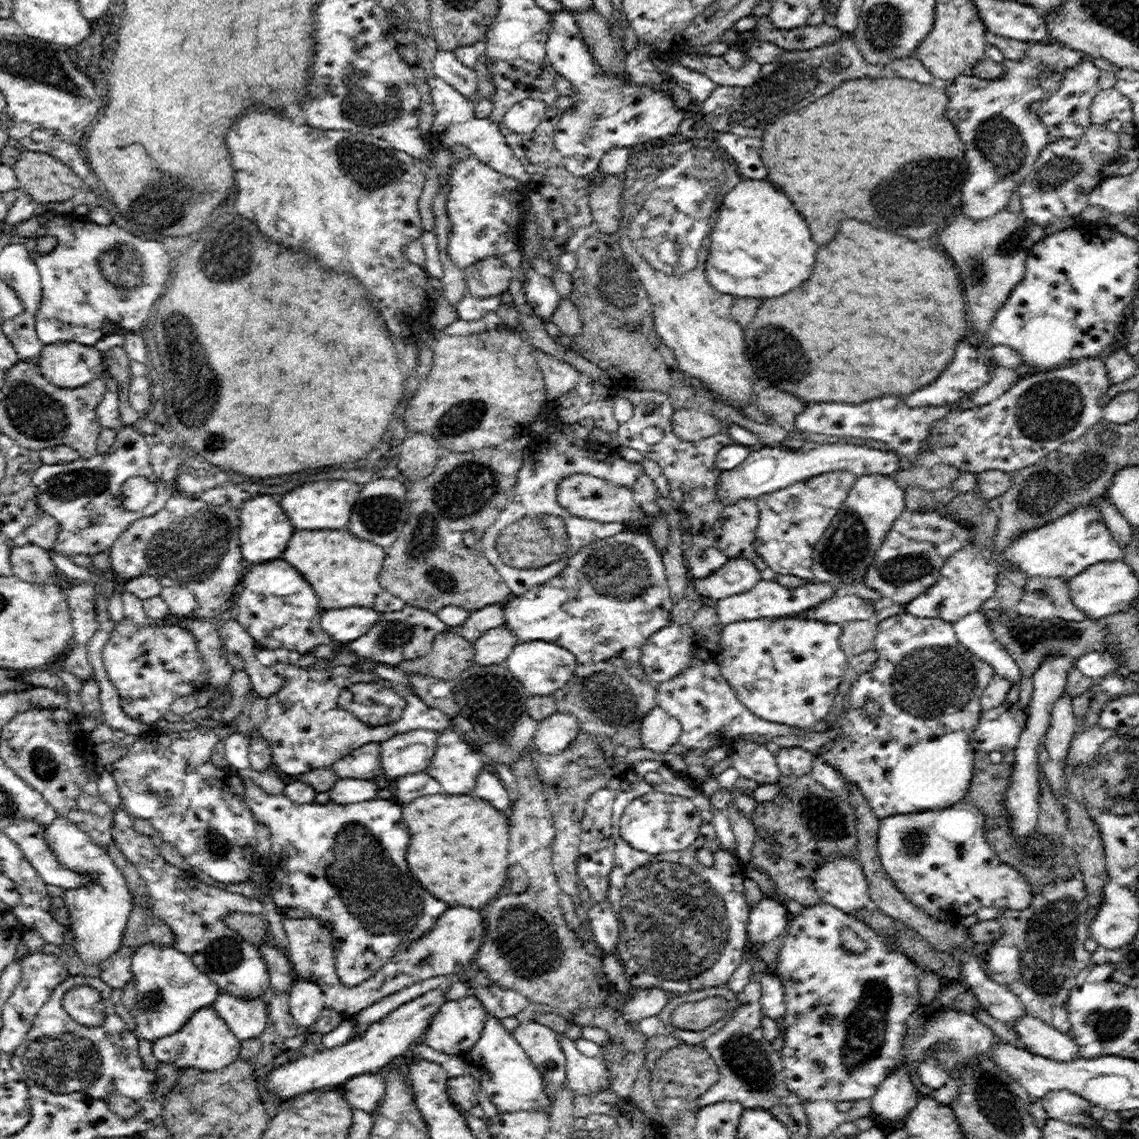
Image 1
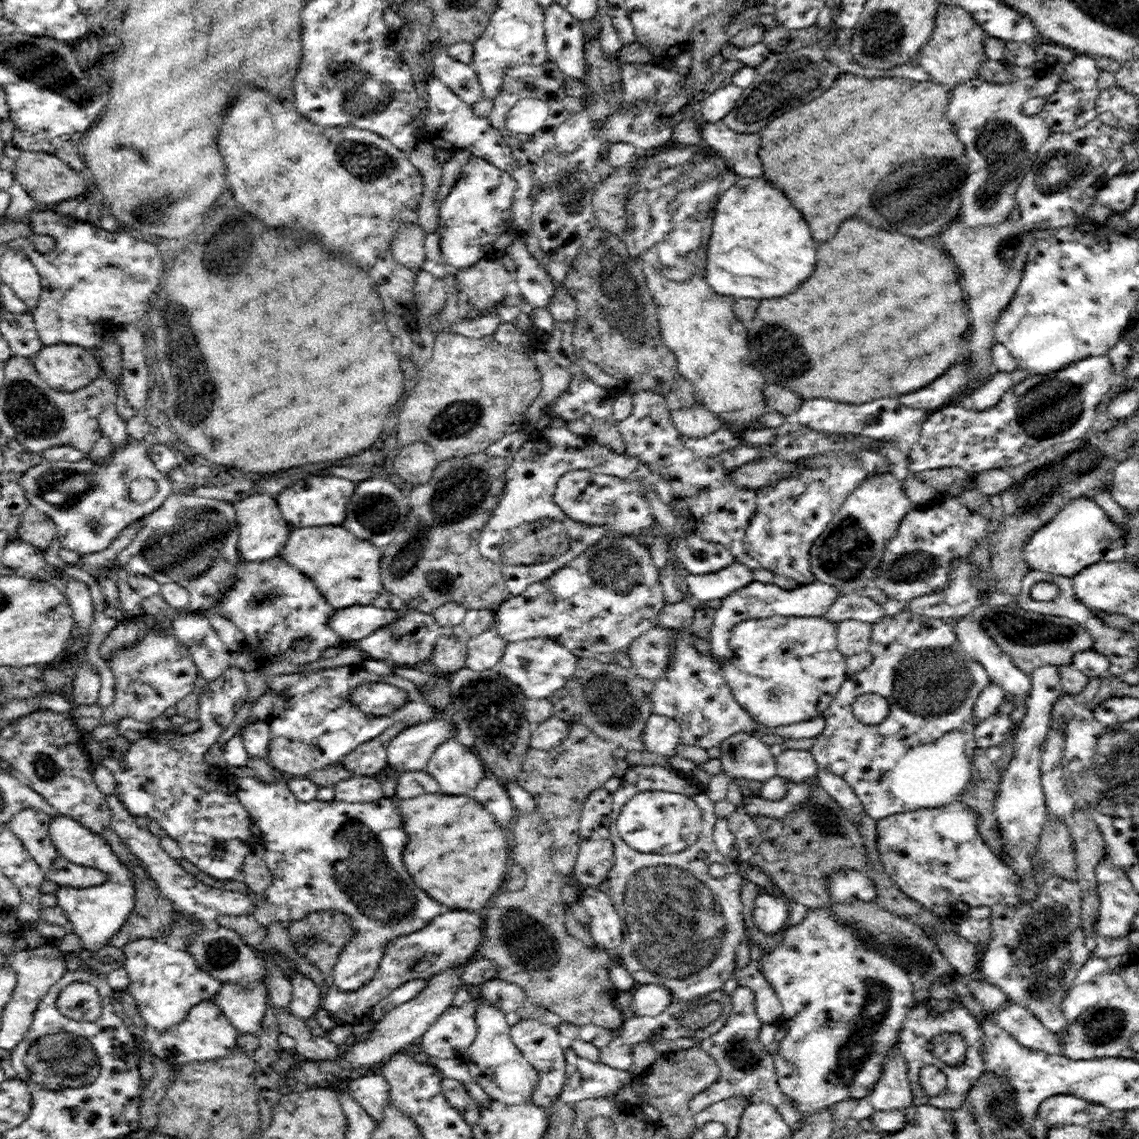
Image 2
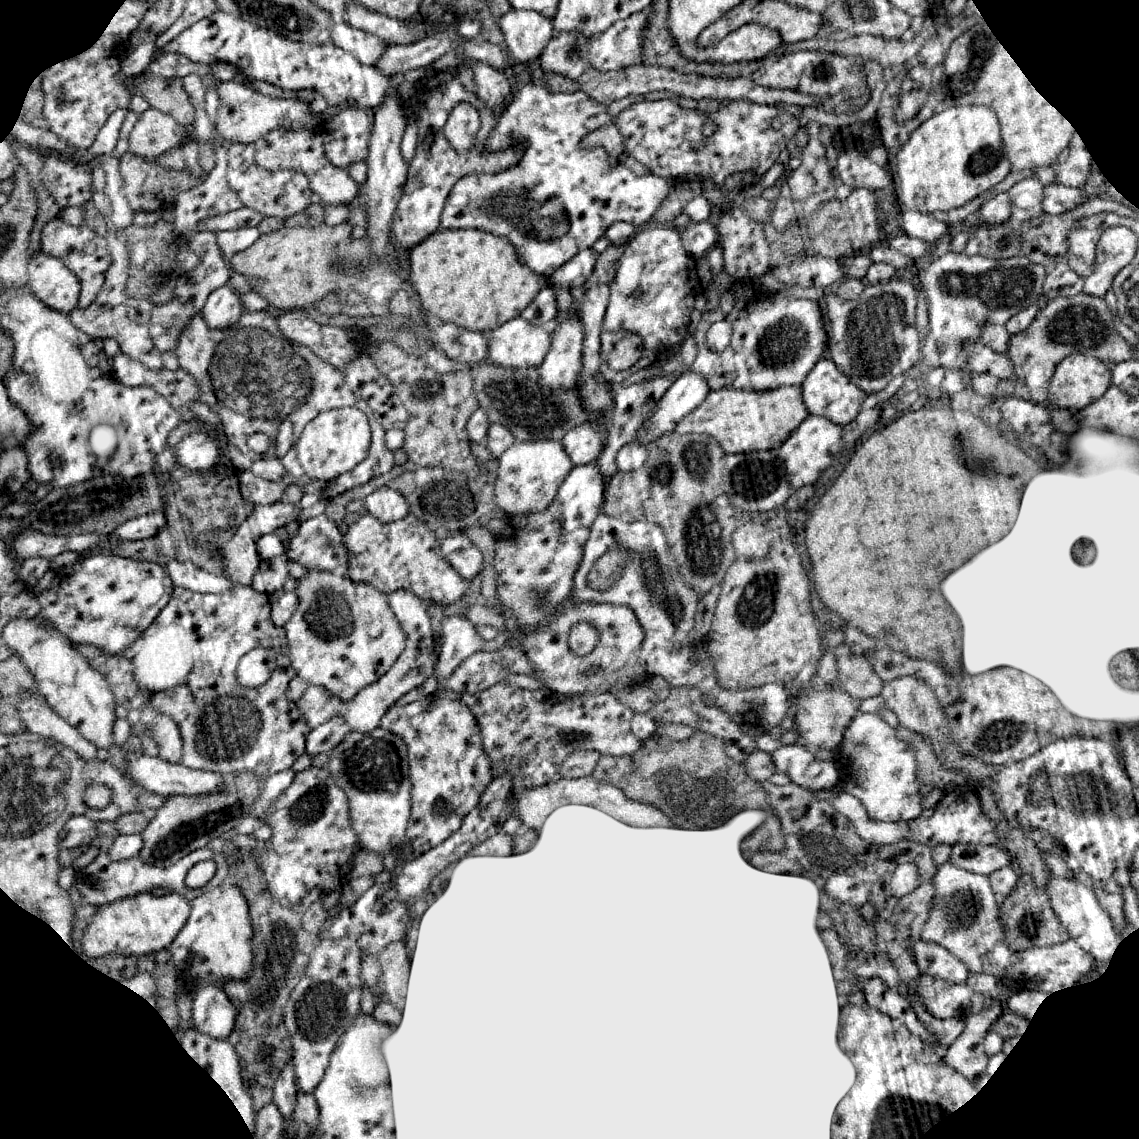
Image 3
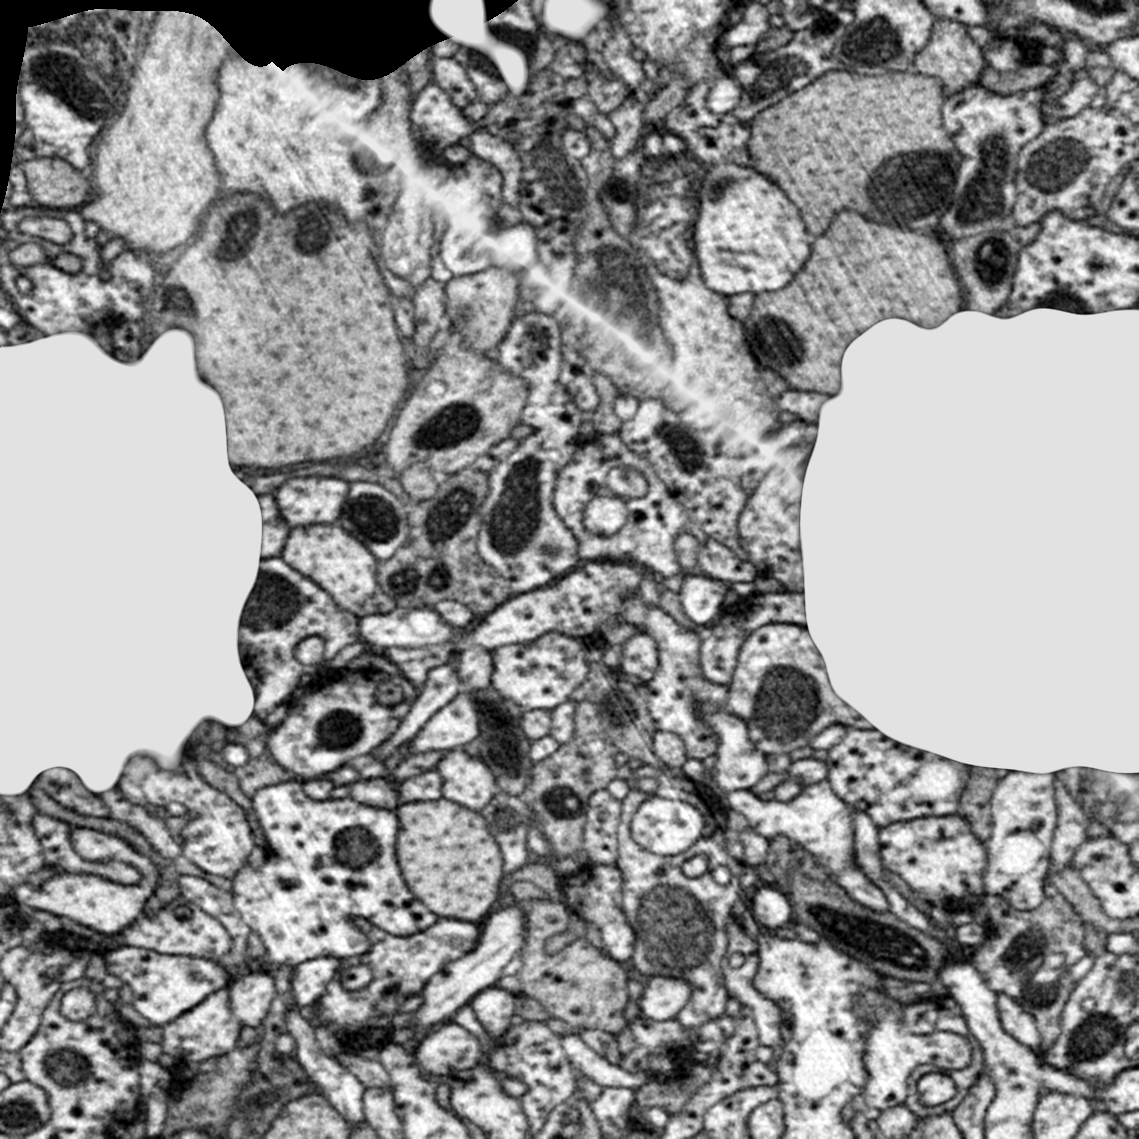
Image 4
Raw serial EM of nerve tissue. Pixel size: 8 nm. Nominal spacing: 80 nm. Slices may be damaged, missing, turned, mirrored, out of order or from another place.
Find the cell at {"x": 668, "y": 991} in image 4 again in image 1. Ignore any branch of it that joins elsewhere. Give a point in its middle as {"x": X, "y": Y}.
{"x": 644, "y": 1003}

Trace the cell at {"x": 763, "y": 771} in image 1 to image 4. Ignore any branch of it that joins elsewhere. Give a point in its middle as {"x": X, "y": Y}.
{"x": 741, "y": 765}

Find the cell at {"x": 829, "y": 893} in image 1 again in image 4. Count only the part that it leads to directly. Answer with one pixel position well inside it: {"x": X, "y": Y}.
{"x": 819, "y": 820}

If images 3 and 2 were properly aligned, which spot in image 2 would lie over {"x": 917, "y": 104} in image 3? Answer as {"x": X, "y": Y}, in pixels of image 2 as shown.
{"x": 0, "y": 683}

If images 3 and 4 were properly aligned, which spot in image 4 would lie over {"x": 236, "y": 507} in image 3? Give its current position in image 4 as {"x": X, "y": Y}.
{"x": 781, "y": 844}

